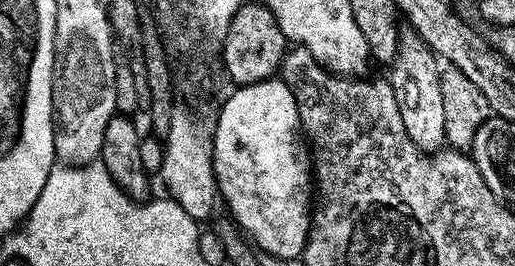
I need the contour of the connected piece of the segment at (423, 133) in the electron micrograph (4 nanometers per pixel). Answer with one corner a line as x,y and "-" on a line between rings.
402,31
398,35
398,55
389,69
388,80
394,92
396,107
400,107
400,119
404,119
404,131
408,131
408,139
416,143
421,153
437,153
446,145
444,98
440,96
439,58
434,56
418,33

